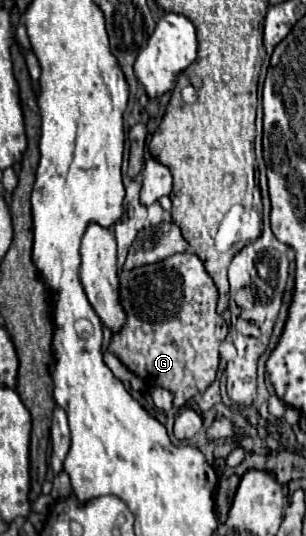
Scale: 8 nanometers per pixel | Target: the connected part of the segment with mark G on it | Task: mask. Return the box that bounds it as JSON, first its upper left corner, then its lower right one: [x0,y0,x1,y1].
[108,252,228,408]

